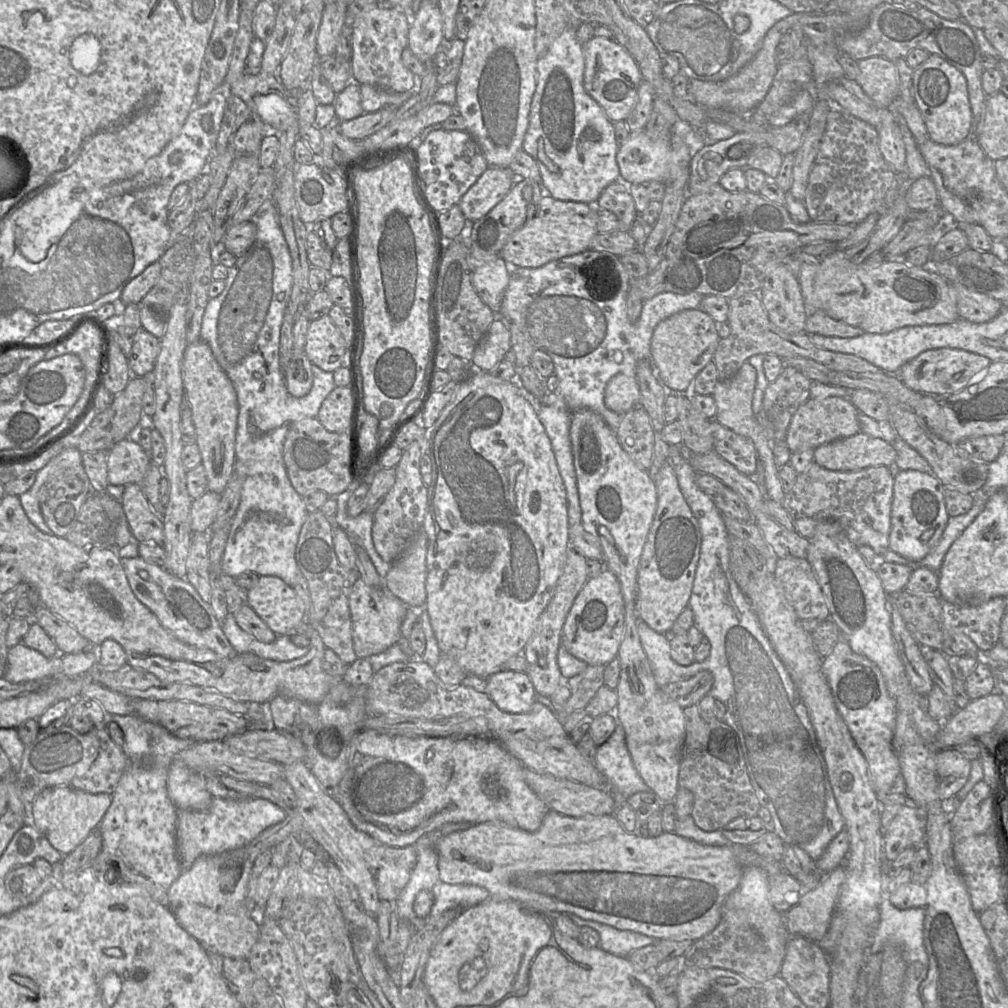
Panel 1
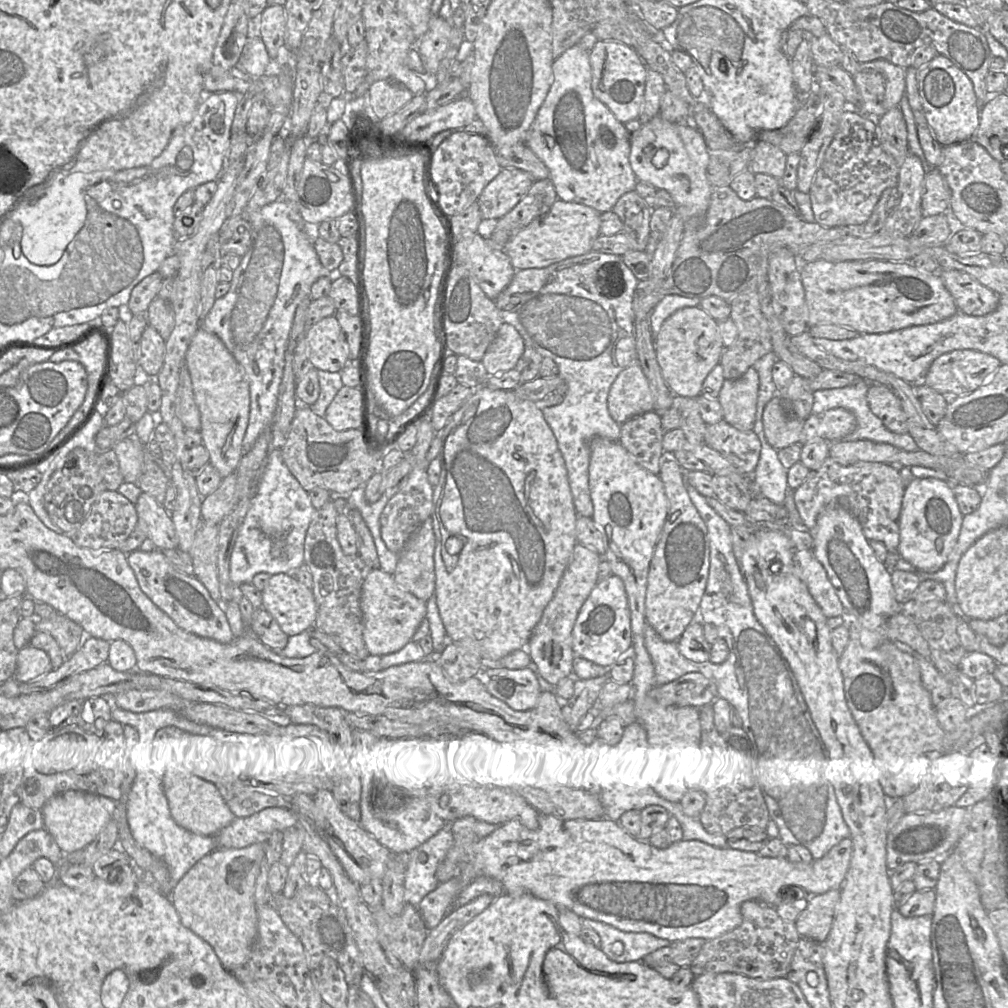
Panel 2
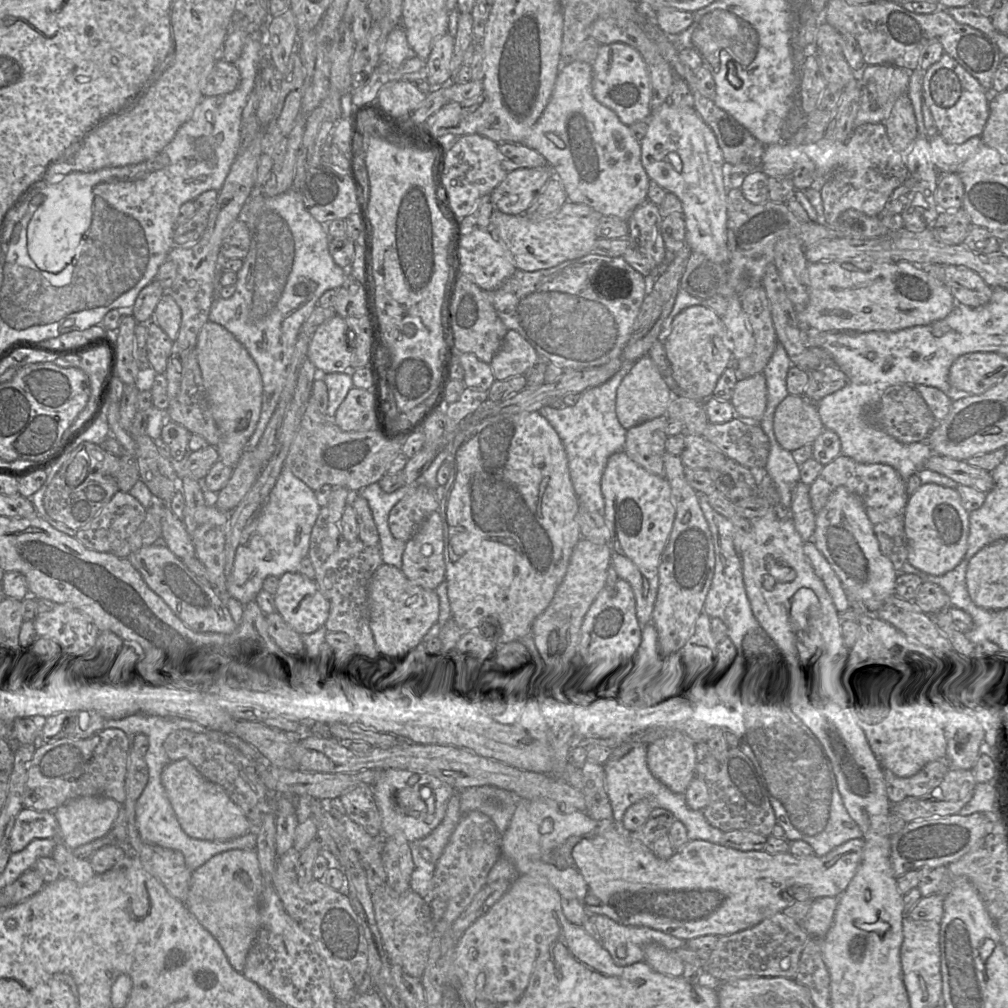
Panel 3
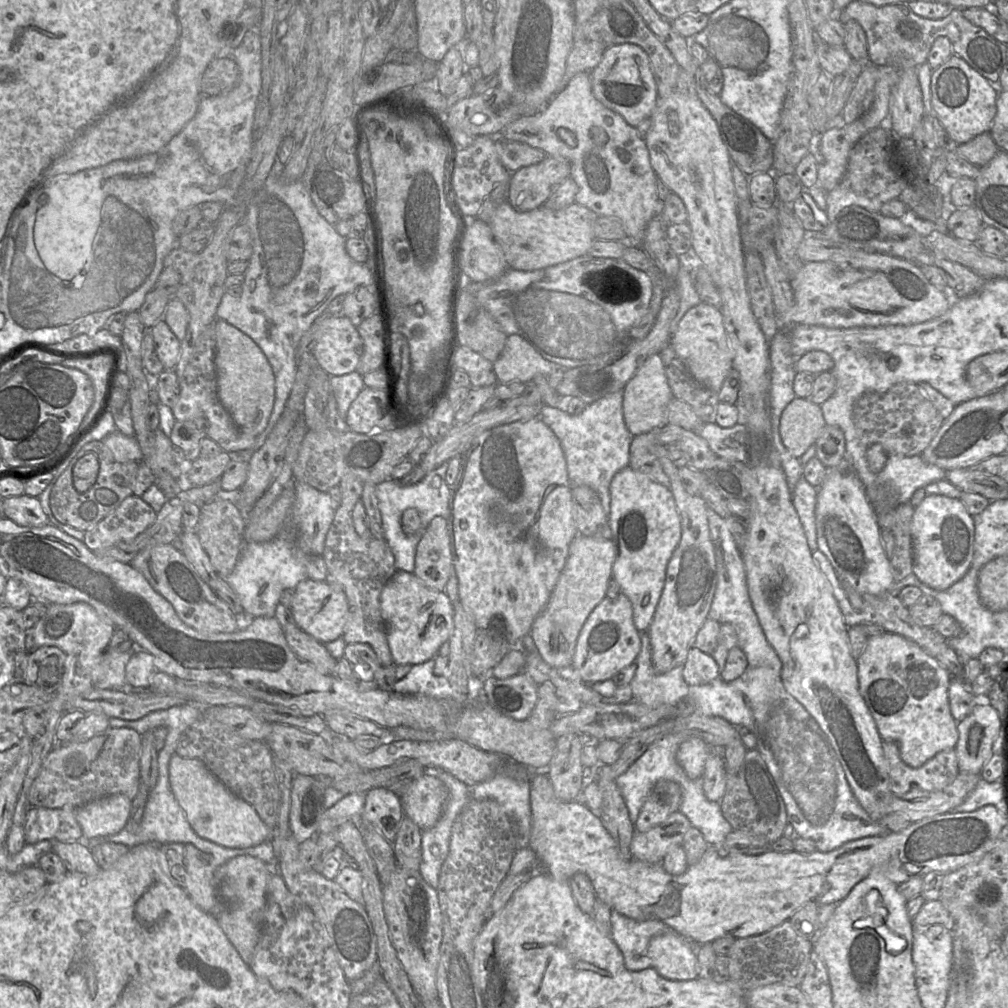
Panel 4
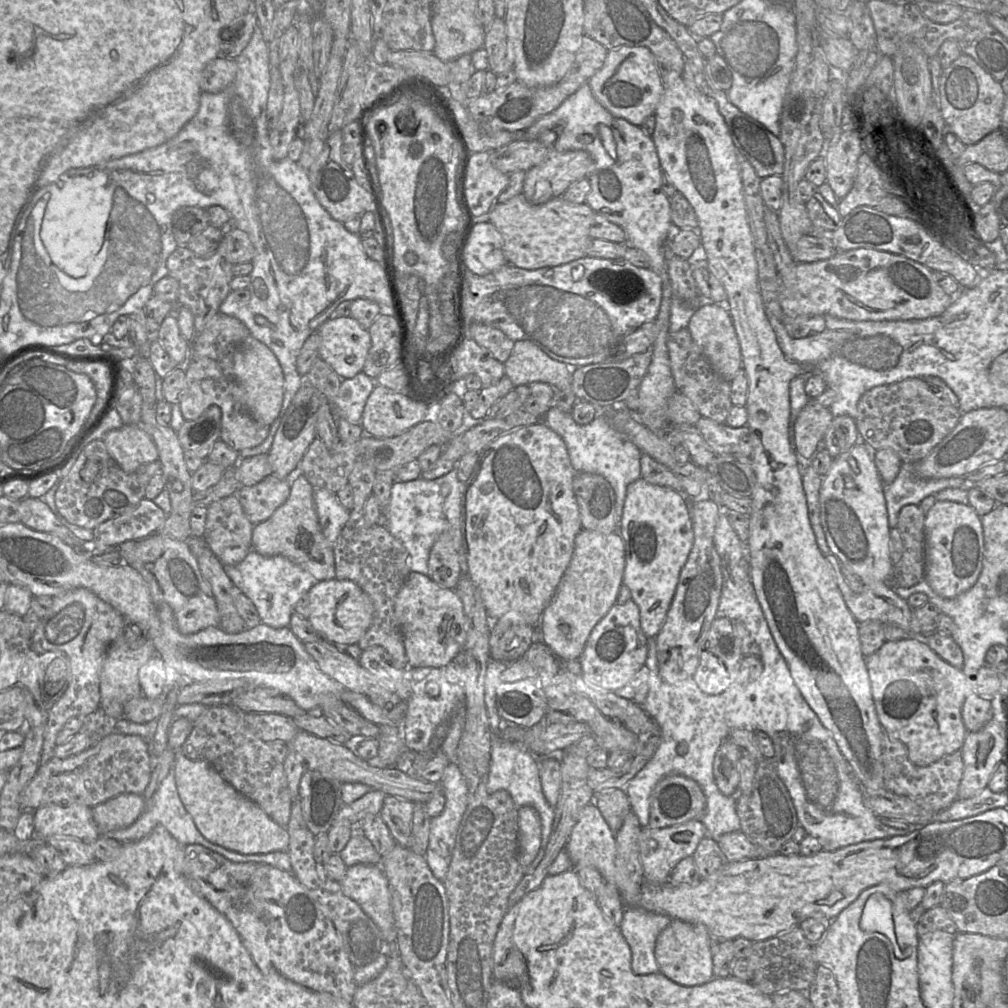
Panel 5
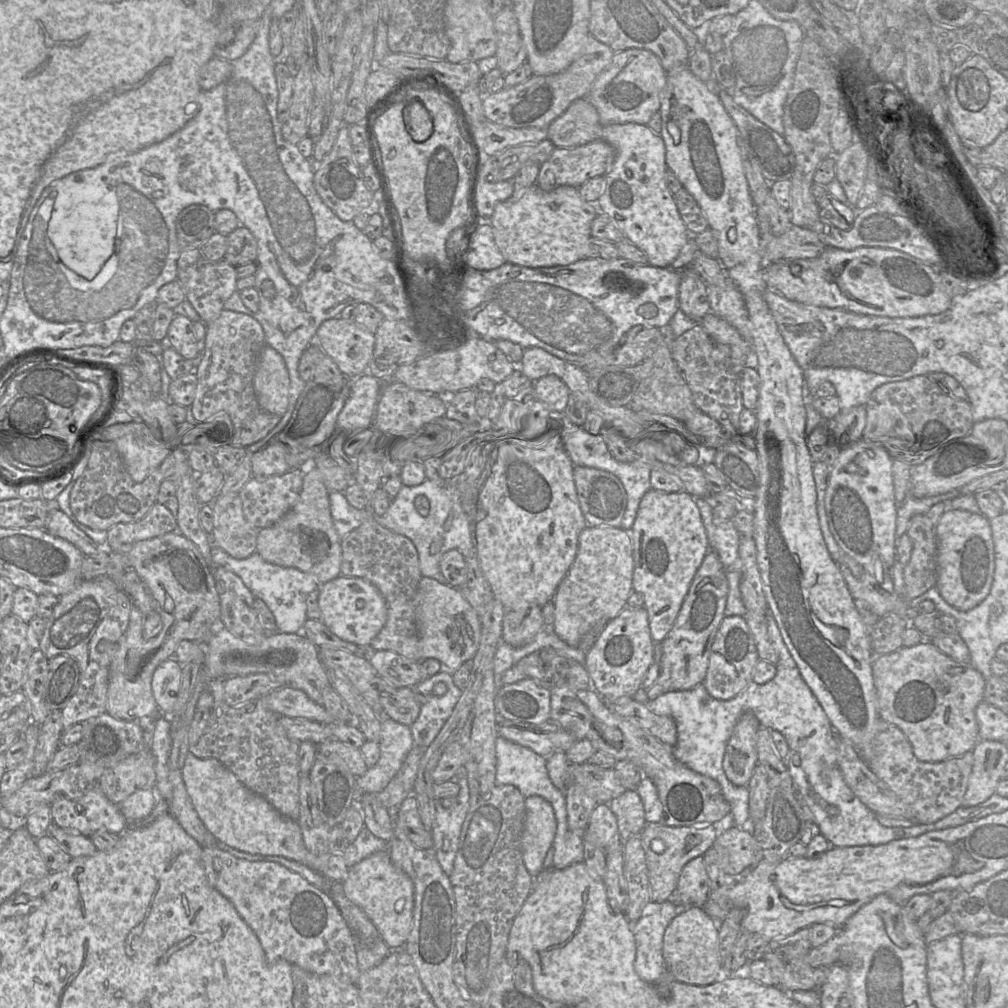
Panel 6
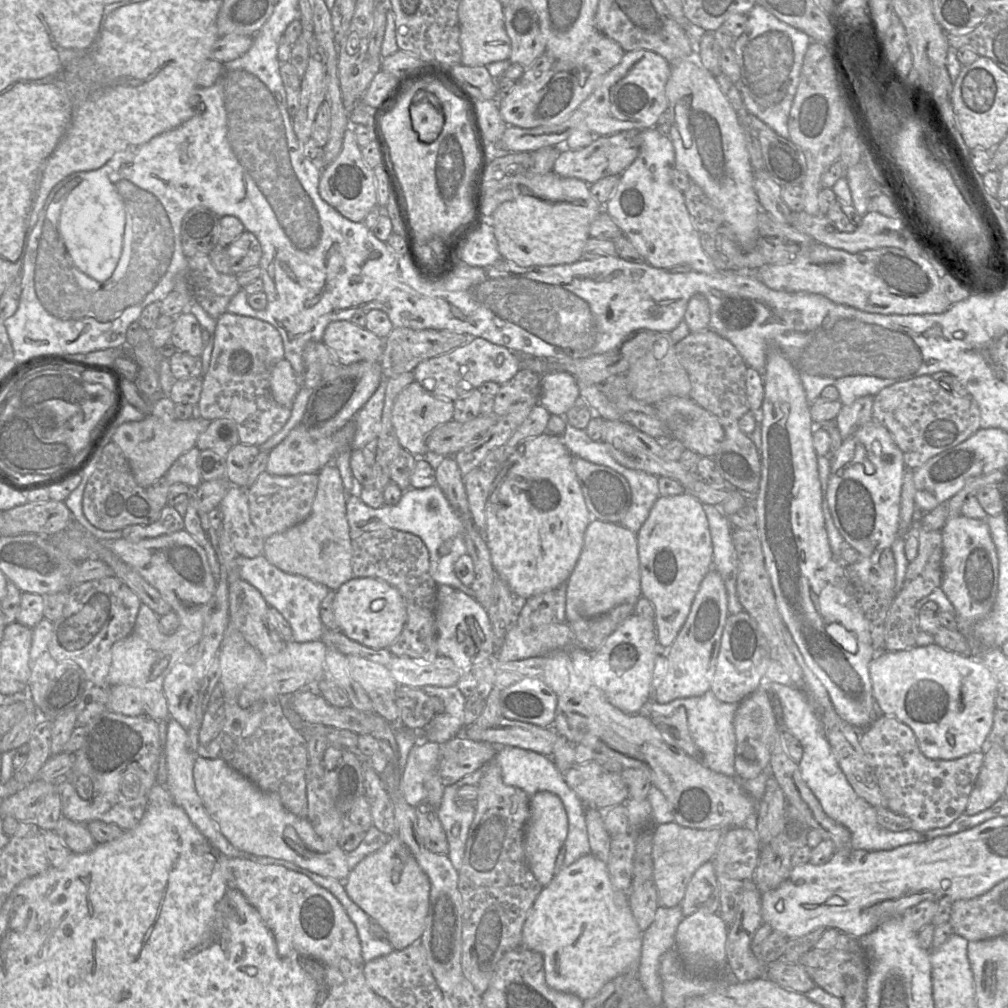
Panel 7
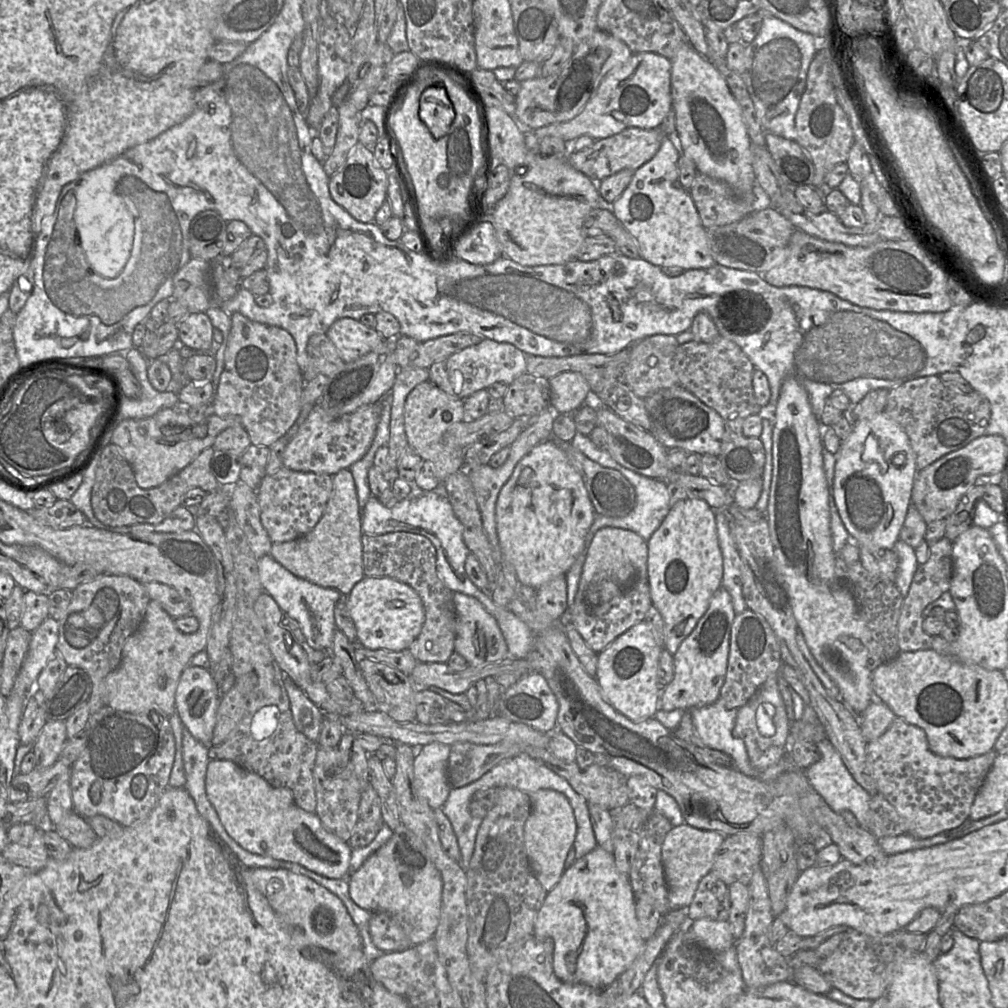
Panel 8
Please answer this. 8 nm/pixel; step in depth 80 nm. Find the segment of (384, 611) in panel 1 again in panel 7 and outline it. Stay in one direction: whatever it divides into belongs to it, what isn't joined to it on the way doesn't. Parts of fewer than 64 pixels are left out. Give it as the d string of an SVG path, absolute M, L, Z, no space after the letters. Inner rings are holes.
M438 585L435 622L439 656L453 660L457 670L470 672L475 664L495 655L494 633L487 611L474 598L448 585Z

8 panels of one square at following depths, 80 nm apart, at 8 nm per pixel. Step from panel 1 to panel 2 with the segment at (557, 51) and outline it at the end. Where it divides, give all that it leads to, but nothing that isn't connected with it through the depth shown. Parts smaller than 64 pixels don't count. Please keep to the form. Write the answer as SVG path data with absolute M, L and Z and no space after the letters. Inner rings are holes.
M580 45L567 49L552 64L553 82L539 108L524 143L543 161L549 169L560 200L581 203L603 213L612 211L619 198L636 188L638 179L633 172L629 156L630 138L623 123L598 100L591 89L591 64L589 53Z

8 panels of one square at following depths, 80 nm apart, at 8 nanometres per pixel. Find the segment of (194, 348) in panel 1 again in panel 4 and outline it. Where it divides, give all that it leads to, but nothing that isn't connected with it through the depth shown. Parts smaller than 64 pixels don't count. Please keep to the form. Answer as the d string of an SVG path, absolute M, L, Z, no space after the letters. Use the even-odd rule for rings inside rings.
M216 320L215 366L219 400L243 433L259 436L267 427L275 402L275 377L260 347L246 334L223 320Z

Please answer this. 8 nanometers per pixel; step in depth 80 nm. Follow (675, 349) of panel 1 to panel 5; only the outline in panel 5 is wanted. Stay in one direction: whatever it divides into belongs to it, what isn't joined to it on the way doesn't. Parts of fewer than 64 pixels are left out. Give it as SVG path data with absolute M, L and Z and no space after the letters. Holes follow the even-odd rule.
M711 302L700 303L695 307L687 328L715 371L730 382L742 368L742 355L740 343L727 308L724 305Z

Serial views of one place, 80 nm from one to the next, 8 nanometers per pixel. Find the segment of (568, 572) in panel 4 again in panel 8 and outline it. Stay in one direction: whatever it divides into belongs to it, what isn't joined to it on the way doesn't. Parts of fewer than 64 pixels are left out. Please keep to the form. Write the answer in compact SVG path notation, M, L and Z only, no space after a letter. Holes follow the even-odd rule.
M615 527L601 528L587 549L578 591L585 592L593 582L599 580L611 580L618 586L631 587L637 579L648 579L647 562L647 541L637 533Z

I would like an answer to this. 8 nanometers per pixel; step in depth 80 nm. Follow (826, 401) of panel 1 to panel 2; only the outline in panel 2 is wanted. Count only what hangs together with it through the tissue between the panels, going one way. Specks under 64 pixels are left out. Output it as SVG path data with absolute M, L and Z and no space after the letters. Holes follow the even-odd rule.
M833 408L819 414L811 414L804 420L801 445L813 438L829 442L844 439L856 428L854 414L844 408Z

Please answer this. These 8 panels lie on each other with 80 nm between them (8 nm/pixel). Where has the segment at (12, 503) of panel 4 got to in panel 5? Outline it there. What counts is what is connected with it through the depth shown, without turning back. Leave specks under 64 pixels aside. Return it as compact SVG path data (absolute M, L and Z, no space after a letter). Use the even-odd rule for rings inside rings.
M26 497L20 500L19 513L20 523L33 530L52 533L59 537L74 537L49 506L39 498Z

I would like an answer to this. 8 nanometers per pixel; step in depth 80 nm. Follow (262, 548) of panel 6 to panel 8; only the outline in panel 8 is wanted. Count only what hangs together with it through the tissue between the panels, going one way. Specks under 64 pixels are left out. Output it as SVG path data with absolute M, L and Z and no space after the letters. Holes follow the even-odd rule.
M342 469L332 476L331 495L317 525L295 540L272 543L269 555L292 574L348 595L366 577L362 567L361 512L354 478L349 469Z

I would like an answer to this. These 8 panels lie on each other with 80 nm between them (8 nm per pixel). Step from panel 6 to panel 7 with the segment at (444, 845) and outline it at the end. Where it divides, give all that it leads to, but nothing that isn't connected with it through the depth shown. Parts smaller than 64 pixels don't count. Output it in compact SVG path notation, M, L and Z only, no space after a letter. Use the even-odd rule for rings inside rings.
M485 766L465 776L456 784L446 785L437 810L438 818L447 837L447 856L457 870L462 866L469 827L477 806L476 800L458 799L458 790L462 785L477 786L484 773Z

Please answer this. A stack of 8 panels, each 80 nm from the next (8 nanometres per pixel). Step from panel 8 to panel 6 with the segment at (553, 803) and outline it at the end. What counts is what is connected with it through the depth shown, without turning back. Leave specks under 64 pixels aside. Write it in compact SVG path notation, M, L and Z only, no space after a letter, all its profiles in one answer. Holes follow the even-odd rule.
M536 795L526 798L521 851L524 865L533 877L544 869L556 831L557 820L551 803Z

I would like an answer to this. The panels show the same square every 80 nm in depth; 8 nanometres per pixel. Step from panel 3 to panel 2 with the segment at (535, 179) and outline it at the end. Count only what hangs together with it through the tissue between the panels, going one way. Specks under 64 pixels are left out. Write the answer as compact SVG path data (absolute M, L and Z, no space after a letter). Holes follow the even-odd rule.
M502 168L478 198L483 219L499 219L510 212L529 192L535 179L521 169Z

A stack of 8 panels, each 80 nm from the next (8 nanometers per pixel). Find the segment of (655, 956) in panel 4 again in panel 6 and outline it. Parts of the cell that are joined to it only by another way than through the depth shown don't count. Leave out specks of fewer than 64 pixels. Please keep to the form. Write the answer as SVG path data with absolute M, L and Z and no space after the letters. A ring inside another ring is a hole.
M691 907L679 913L667 926L663 937L663 958L668 972L676 981L697 985L707 986L733 974L725 974L722 968L722 961L719 949L719 926L701 907Z

